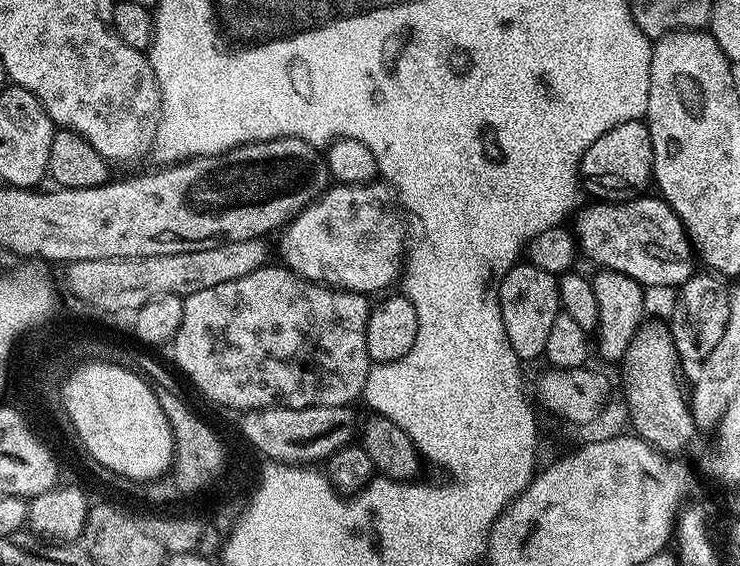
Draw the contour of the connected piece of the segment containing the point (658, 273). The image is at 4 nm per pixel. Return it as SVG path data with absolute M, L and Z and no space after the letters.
M648 194L621 199L624 200L621 204L581 207L574 216L574 236L583 255L585 252L596 266L622 272L648 290L675 289L685 284L697 271L694 245L684 231L684 223L678 218L676 211L659 195L644 195Z

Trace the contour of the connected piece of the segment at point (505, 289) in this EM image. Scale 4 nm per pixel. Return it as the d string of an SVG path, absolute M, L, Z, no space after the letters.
M518 262L499 280L498 295L506 338L517 357L524 362L534 359L535 356L543 357L550 326L554 326L554 318L558 318L562 311L557 277L533 264Z

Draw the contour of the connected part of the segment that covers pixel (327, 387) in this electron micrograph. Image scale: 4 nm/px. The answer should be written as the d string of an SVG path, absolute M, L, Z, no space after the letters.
M265 266L254 270L245 277L210 286L210 290L198 290L198 294L184 297L182 326L170 345L170 351L176 355L176 364L188 375L188 380L208 400L221 404L224 408L237 408L240 414L254 412L257 408L342 408L351 405L351 400L360 400L364 383L368 377L370 361L366 350L366 322L370 311L370 300L363 292L350 292L335 286L329 286L318 280L308 280L299 276L287 266L272 268Z

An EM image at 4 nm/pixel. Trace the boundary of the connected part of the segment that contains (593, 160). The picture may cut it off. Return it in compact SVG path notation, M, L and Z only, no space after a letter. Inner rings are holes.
M631 120L622 122L622 126L614 126L580 160L580 174L585 181L588 180L596 188L604 192L624 192L620 194L632 194L637 190L644 190L653 179L652 143L650 142L650 130L644 120ZM635 188L640 188L636 189Z

